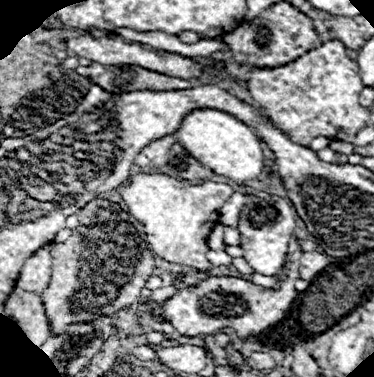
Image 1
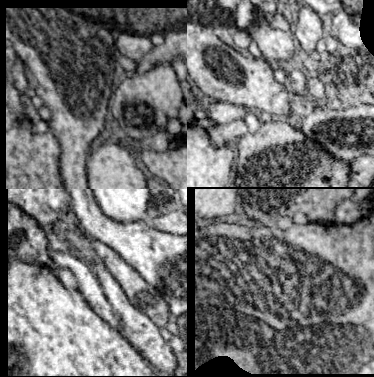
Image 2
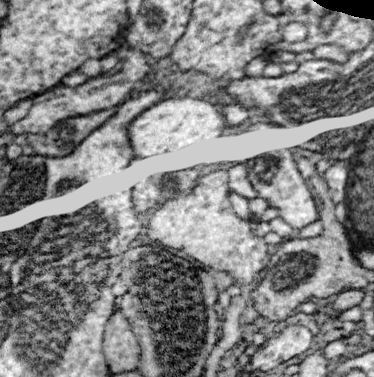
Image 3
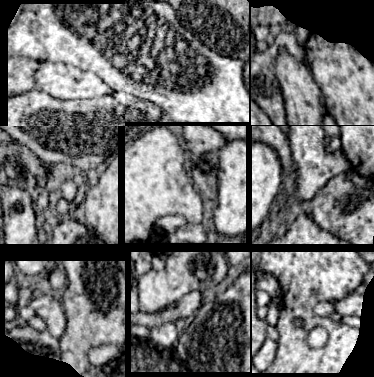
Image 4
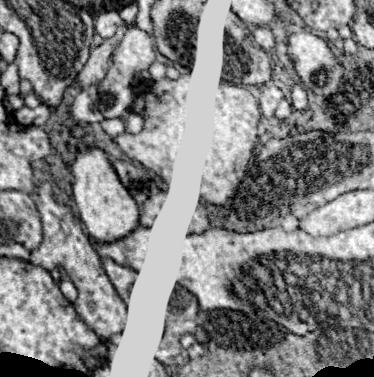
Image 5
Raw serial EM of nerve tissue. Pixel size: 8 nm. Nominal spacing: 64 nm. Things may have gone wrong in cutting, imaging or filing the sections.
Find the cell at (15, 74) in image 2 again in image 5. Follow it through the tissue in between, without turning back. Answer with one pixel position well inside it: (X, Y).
(9, 45)

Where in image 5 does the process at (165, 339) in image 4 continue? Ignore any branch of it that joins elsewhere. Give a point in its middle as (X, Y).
(106, 25)

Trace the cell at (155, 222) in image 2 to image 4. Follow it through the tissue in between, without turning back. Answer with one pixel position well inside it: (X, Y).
(201, 137)

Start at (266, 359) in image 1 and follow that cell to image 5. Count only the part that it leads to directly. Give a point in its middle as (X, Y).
(250, 7)

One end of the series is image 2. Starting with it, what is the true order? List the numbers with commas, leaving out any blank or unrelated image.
2, 1, 3, 4, 5

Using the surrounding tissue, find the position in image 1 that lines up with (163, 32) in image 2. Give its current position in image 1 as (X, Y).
(296, 292)

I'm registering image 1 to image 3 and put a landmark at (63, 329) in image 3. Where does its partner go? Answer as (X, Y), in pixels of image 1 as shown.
(1, 222)

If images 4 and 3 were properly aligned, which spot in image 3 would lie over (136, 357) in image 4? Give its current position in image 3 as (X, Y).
(367, 209)

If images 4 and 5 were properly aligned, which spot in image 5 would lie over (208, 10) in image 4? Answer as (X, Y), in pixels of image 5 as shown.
(254, 345)

